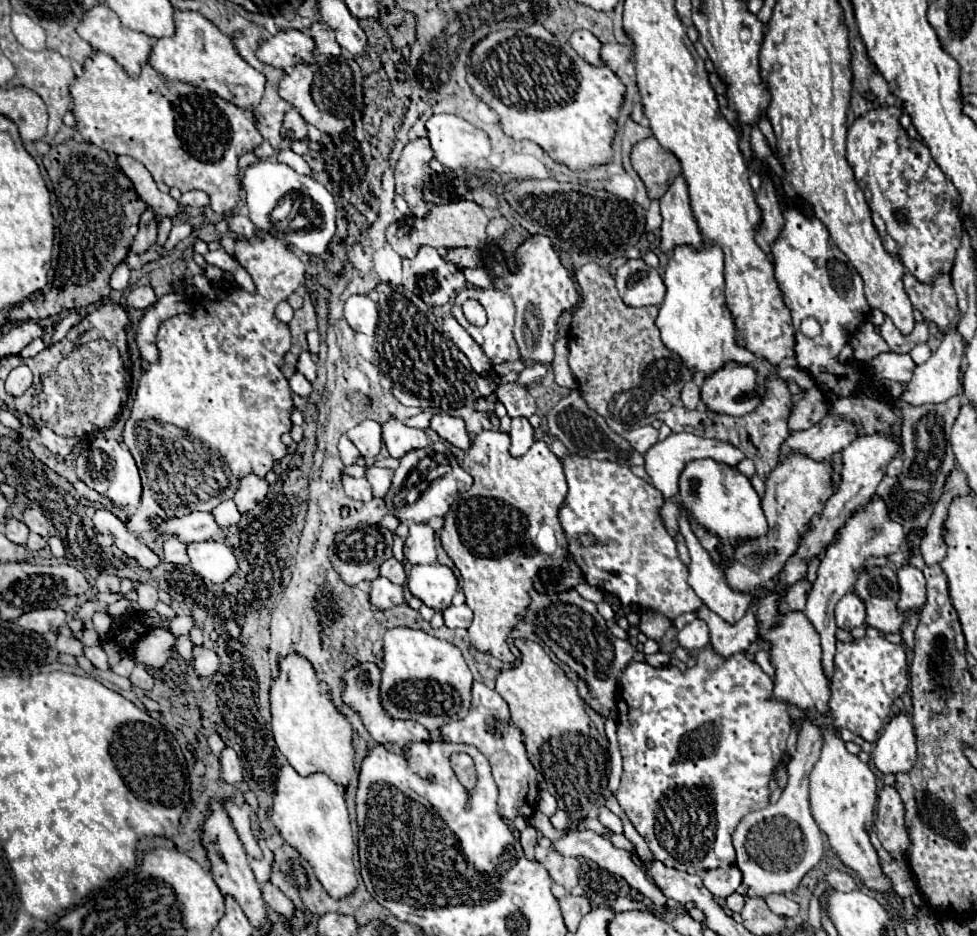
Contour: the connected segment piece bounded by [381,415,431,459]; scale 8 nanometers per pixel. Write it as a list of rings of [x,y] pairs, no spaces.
[[[393,415],[381,427],[383,427],[383,441],[387,445],[387,451],[395,459],[401,459],[407,451],[431,445],[431,441],[423,429],[407,427],[407,425],[403,425],[403,421],[399,421]]]

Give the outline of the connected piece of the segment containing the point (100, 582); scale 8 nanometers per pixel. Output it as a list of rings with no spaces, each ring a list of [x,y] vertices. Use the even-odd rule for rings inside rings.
[[[101,573],[95,581],[95,587],[99,589],[99,593],[119,593],[119,577]]]

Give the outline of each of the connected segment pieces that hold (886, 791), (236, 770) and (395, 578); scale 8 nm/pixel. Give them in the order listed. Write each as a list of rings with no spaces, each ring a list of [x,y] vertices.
[[[885,785],[879,793],[877,803],[877,819],[875,819],[875,831],[881,841],[881,845],[889,851],[889,855],[897,861],[905,861],[909,855],[909,835],[905,829],[903,819],[903,803],[895,787]]]
[[[225,747],[221,751],[221,765],[223,765],[223,779],[227,783],[241,783],[243,775],[241,775],[241,761],[237,757],[237,753],[231,747]]]
[[[395,557],[383,561],[383,565],[381,565],[381,575],[387,577],[387,579],[391,579],[393,583],[399,583],[399,585],[405,585],[405,581],[407,581],[405,567],[403,567],[403,563],[397,561]]]

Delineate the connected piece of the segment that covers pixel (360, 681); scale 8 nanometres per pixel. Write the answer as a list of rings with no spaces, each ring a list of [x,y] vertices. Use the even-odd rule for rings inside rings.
[[[359,663],[357,667],[351,667],[349,671],[345,671],[343,675],[341,699],[347,707],[351,707],[361,717],[369,735],[383,747],[389,747],[389,751],[397,751],[401,755],[405,755],[409,743],[429,741],[429,731],[421,723],[415,723],[409,719],[393,719],[391,715],[385,715],[385,707],[381,707],[381,701],[377,701],[379,687],[381,687],[381,667],[375,663]]]

